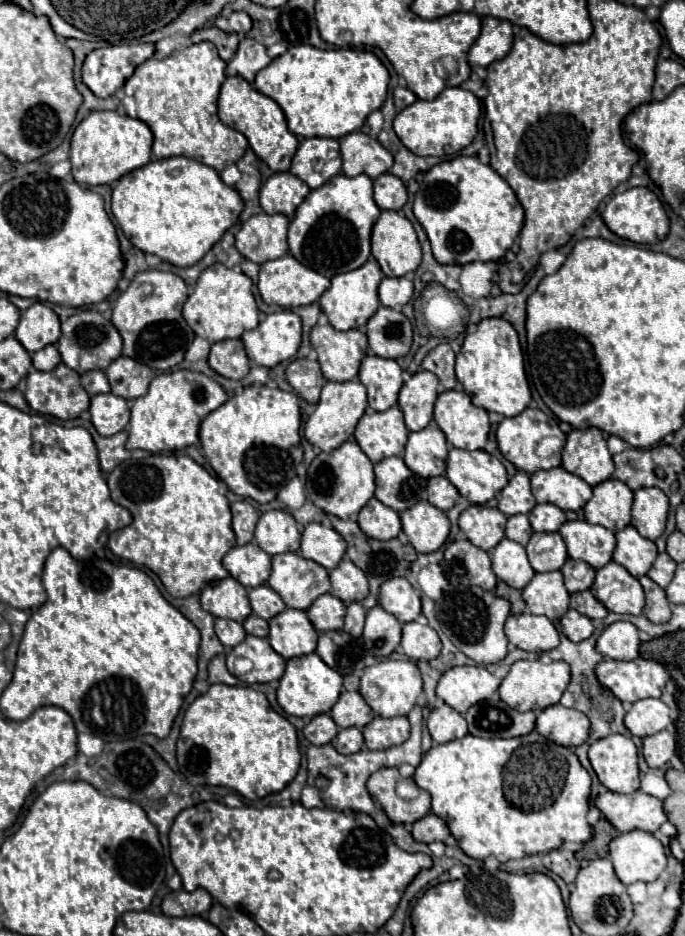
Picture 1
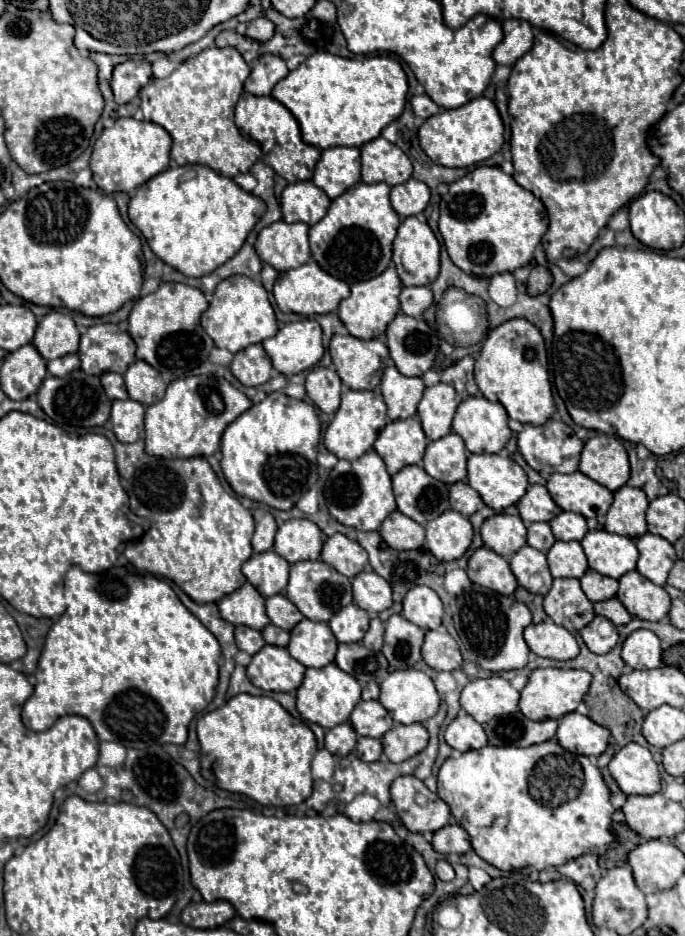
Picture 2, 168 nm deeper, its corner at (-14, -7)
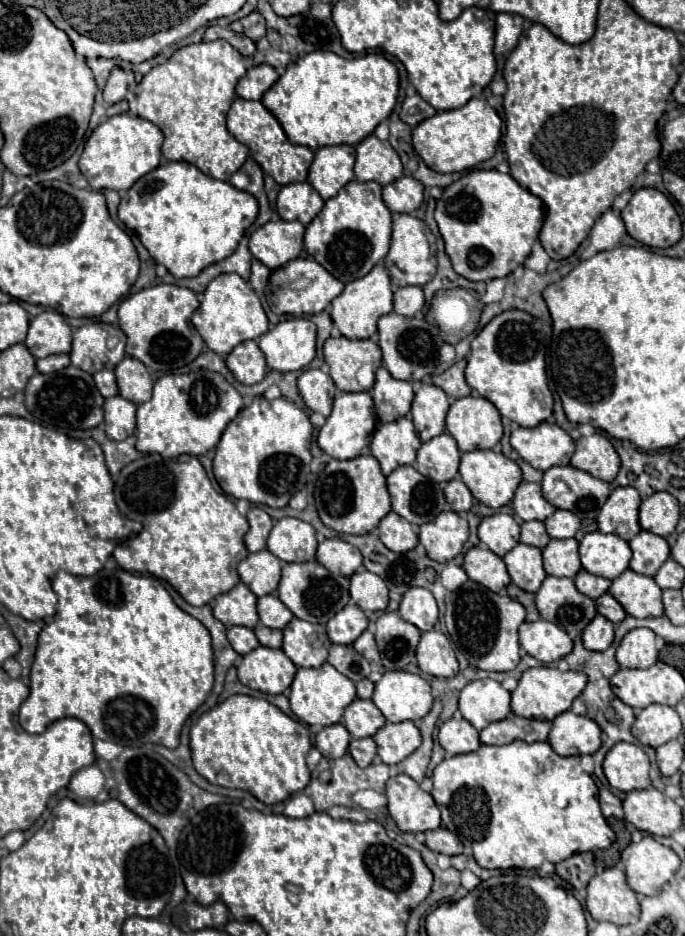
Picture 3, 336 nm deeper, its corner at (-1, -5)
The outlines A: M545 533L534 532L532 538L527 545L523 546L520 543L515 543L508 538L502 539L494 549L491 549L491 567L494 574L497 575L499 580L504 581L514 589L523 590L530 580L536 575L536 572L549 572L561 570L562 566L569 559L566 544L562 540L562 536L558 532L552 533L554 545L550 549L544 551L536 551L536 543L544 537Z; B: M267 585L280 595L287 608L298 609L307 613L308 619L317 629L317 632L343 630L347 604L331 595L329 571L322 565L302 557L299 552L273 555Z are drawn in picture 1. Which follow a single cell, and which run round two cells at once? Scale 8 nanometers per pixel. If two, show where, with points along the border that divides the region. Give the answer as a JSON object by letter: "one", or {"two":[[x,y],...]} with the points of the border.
{"A":{"two":[[525,546],[527,559],[537,571]]},"B":{"two":[[330,592],[322,594],[304,611]]}}

